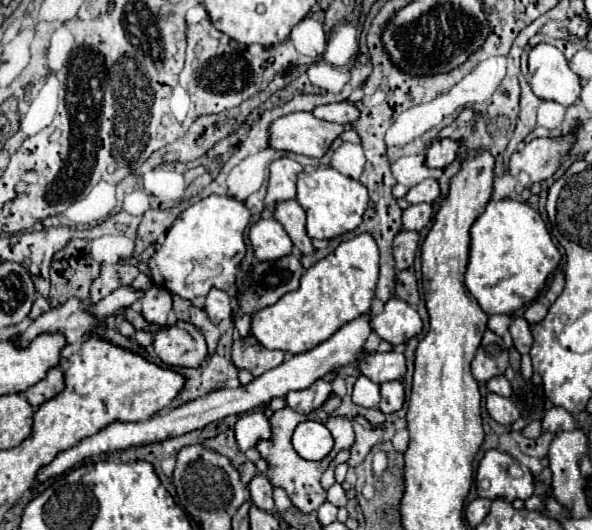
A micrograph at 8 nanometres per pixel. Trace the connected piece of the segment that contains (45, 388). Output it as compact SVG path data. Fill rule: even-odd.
M57 366L57 368L51 368L49 374L37 382L35 386L31 386L25 396L29 400L29 404L37 410L45 400L51 400L53 396L61 394L65 390L65 372Z

